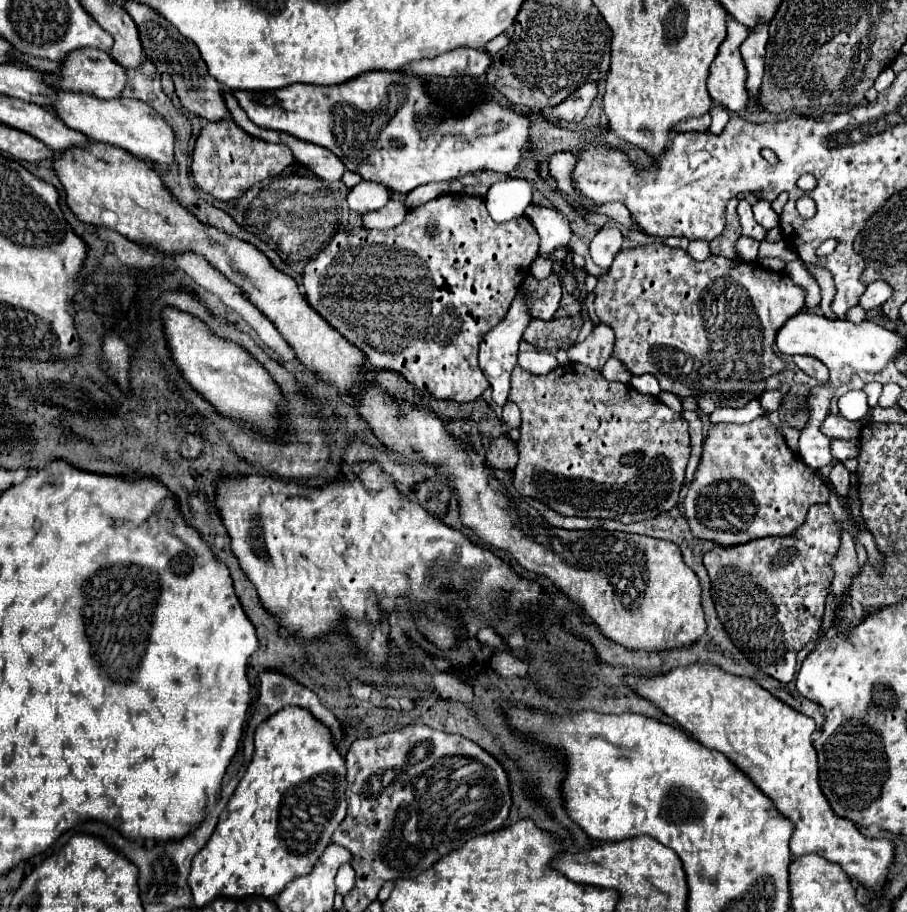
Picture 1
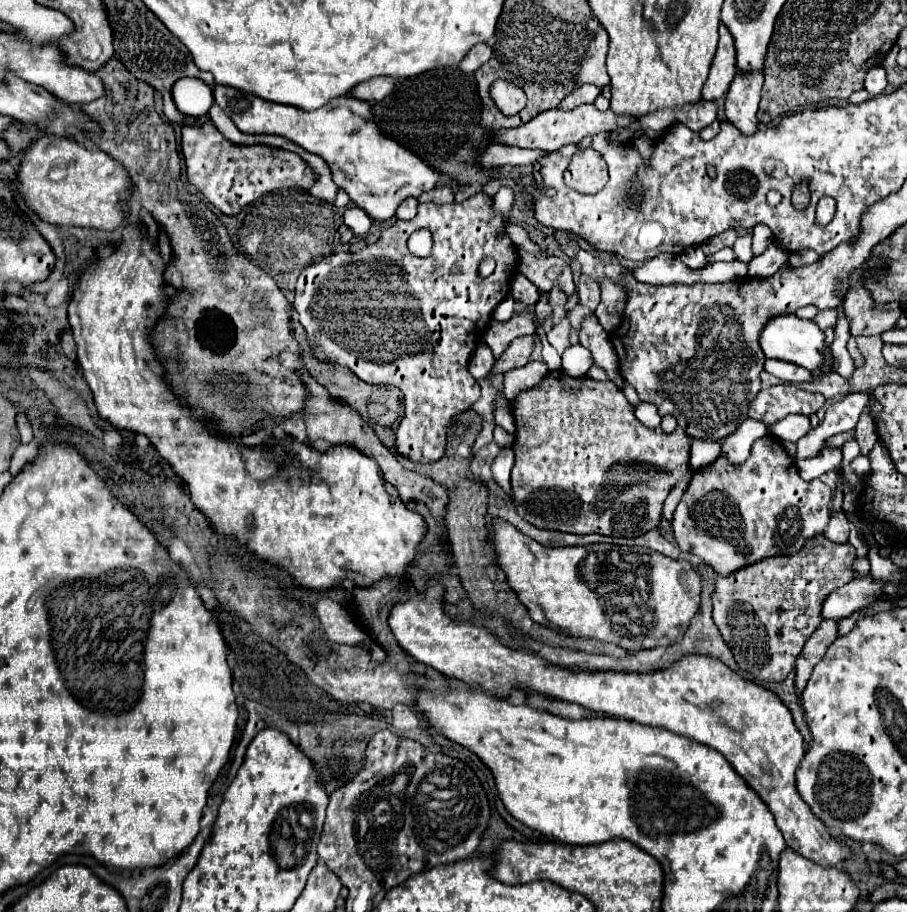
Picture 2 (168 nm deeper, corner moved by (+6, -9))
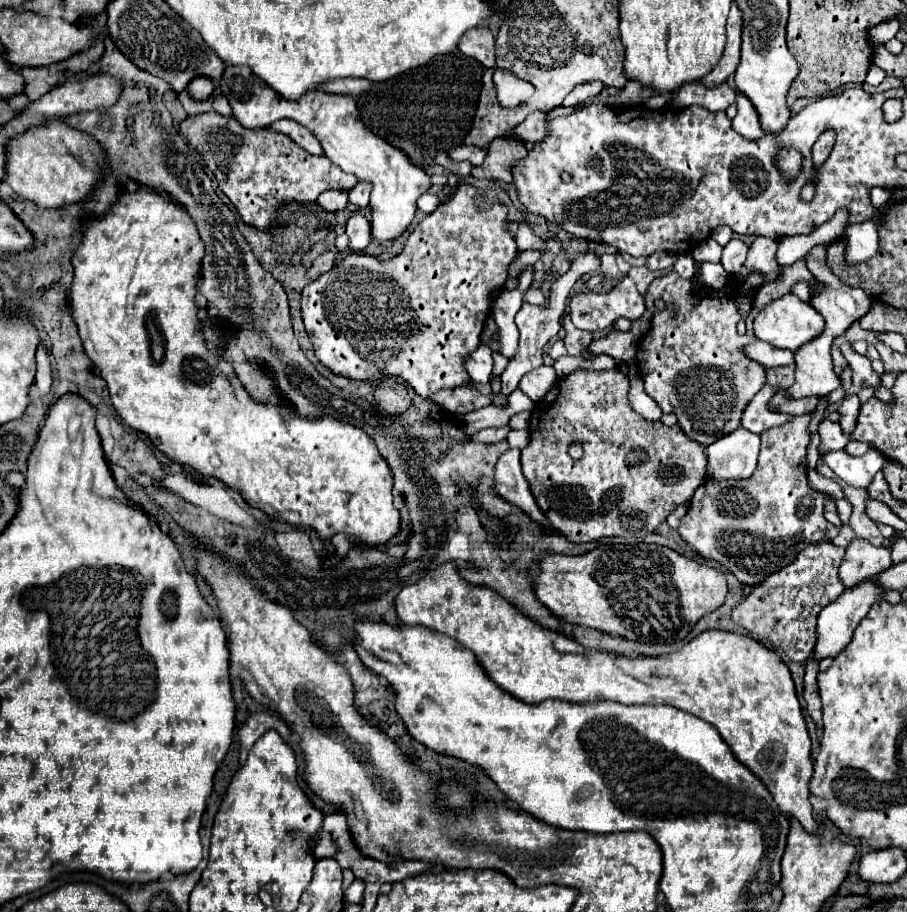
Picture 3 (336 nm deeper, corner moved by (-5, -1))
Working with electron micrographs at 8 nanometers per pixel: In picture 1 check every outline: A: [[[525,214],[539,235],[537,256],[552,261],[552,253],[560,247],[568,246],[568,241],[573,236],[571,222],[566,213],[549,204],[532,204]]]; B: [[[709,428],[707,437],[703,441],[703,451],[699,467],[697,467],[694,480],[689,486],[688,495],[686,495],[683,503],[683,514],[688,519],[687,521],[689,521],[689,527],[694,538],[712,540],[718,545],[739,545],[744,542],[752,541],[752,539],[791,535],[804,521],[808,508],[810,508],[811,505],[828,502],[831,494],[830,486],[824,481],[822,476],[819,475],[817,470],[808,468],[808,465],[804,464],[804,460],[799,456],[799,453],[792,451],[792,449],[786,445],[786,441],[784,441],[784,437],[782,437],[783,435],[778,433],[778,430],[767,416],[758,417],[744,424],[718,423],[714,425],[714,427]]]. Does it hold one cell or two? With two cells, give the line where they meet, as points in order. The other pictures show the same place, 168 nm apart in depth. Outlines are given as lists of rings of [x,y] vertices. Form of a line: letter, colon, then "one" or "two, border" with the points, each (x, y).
A: one
B: one

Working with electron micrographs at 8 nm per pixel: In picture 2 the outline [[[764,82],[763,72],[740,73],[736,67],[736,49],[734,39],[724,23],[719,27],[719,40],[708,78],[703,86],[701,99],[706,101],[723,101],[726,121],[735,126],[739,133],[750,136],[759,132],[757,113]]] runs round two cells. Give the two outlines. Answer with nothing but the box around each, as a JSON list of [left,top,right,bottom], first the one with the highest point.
[[701,23,737,102],[722,71,763,136]]

